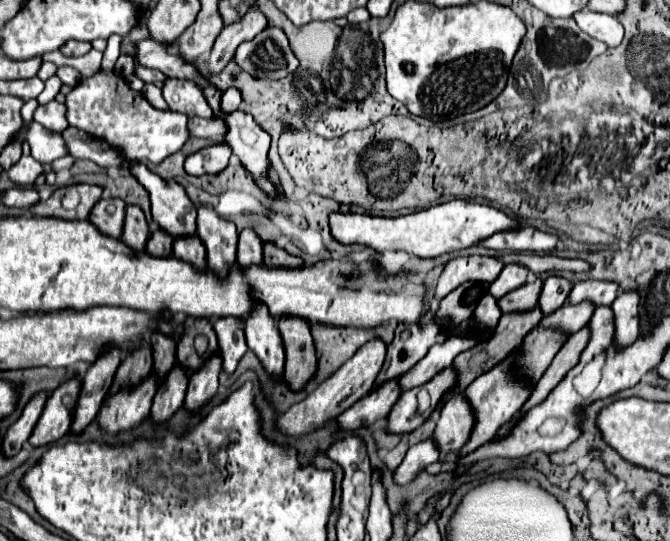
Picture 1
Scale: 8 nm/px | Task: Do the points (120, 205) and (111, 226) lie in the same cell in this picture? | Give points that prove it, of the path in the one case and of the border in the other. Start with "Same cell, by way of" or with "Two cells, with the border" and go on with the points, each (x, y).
Same cell, by way of (113, 223)

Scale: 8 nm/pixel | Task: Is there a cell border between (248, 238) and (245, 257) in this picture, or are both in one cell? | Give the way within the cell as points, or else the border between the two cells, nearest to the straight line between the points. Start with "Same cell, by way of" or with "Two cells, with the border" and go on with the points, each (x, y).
Same cell, by way of (247, 252)

